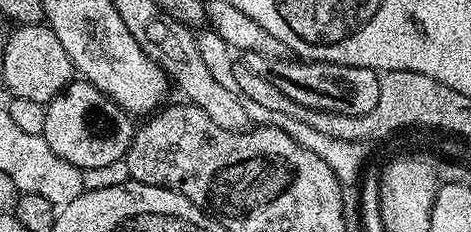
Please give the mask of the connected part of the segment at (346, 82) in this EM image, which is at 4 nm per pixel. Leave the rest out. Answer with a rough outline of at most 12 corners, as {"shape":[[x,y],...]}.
{"shape":[[246,53],[249,70],[306,108],[377,106],[373,68]]}

